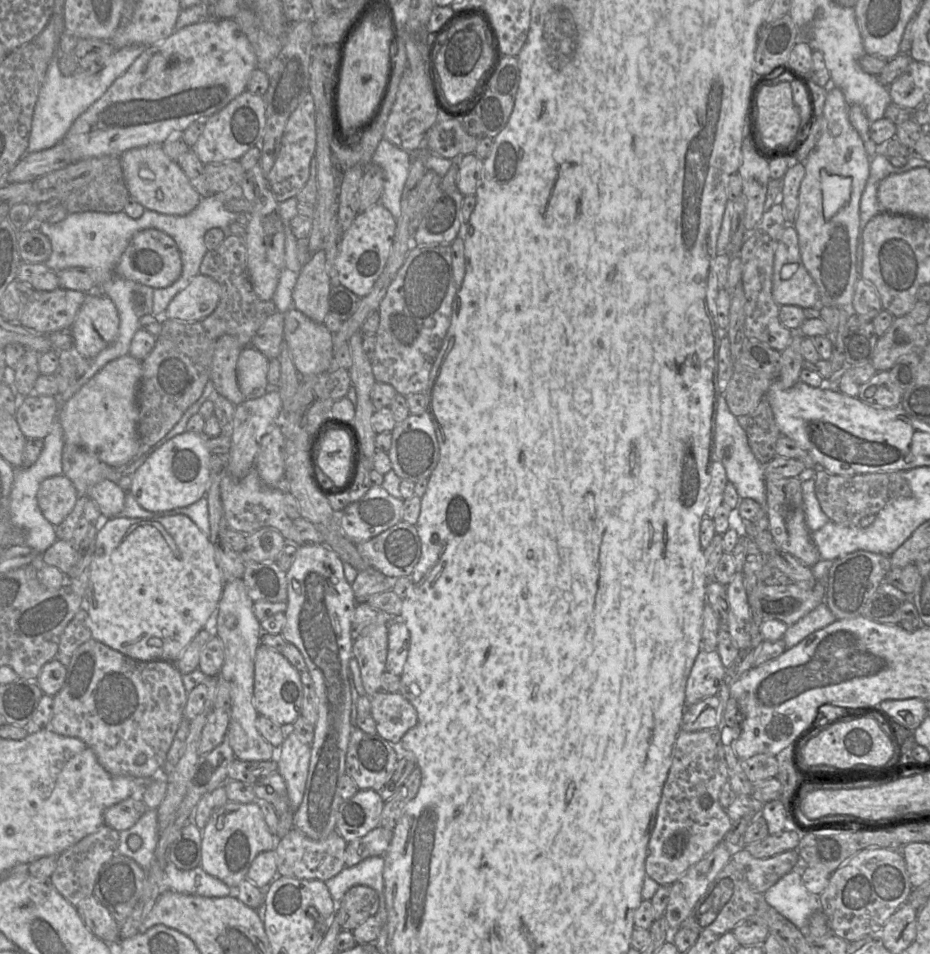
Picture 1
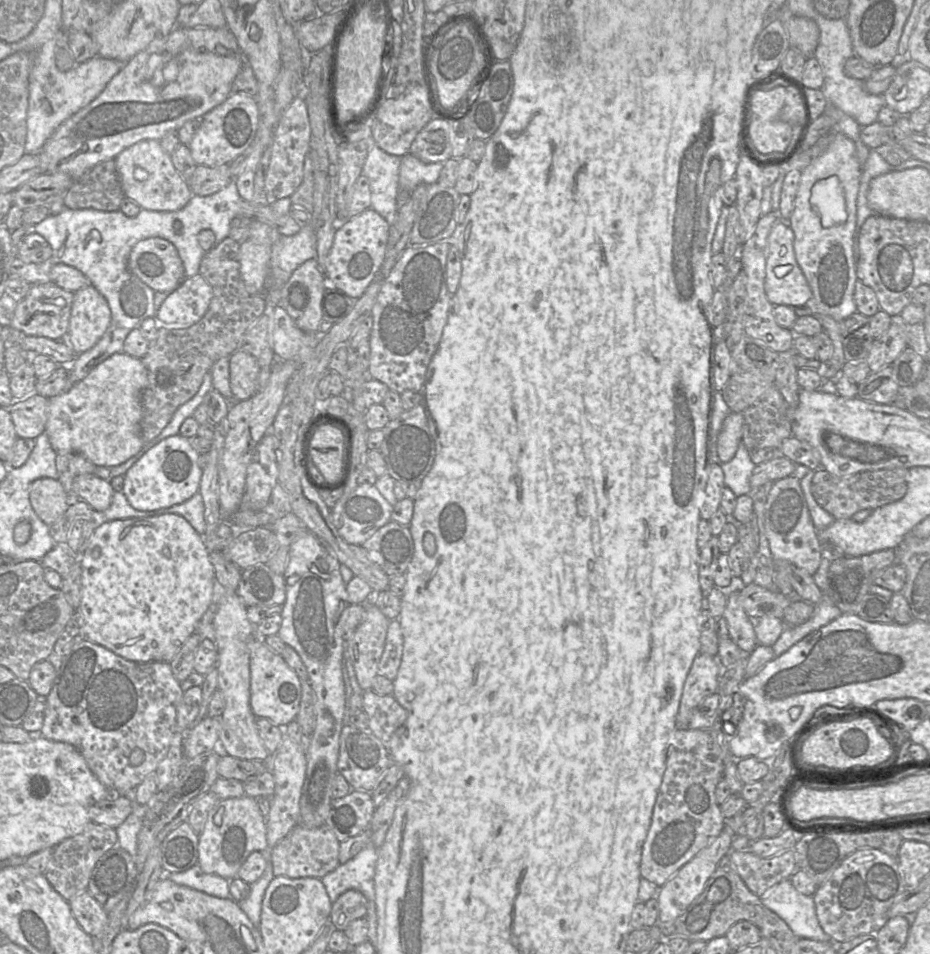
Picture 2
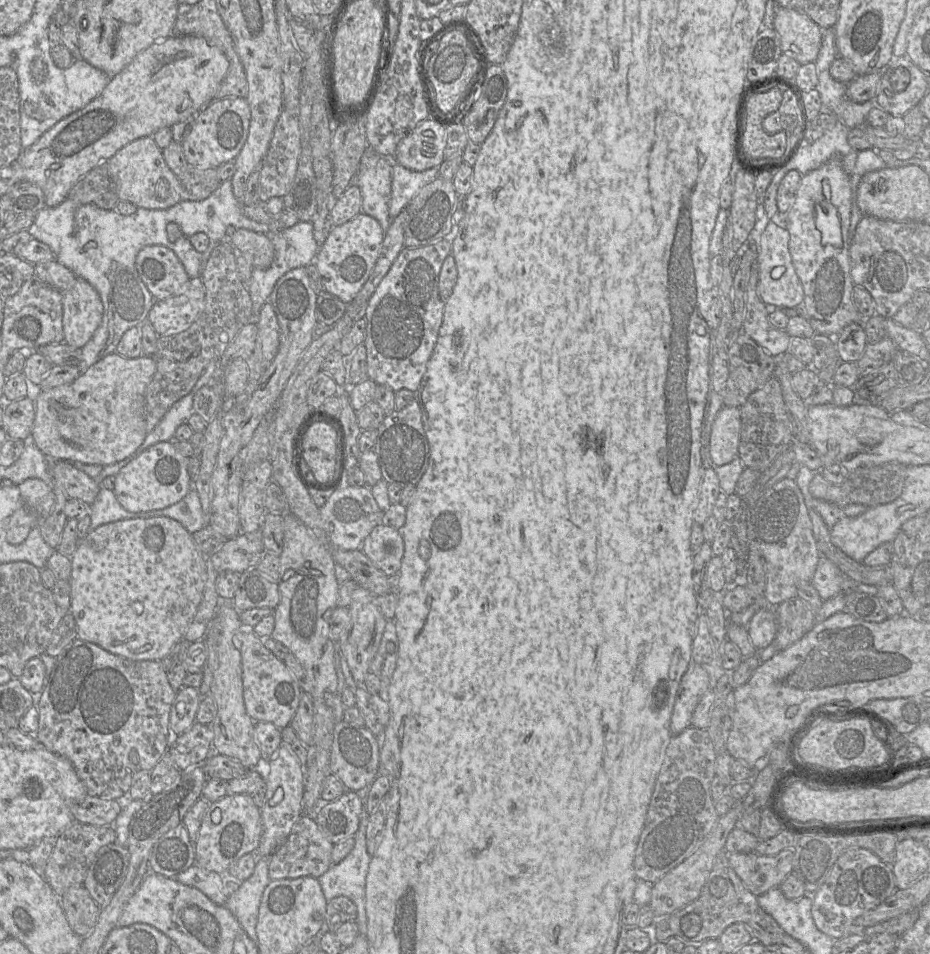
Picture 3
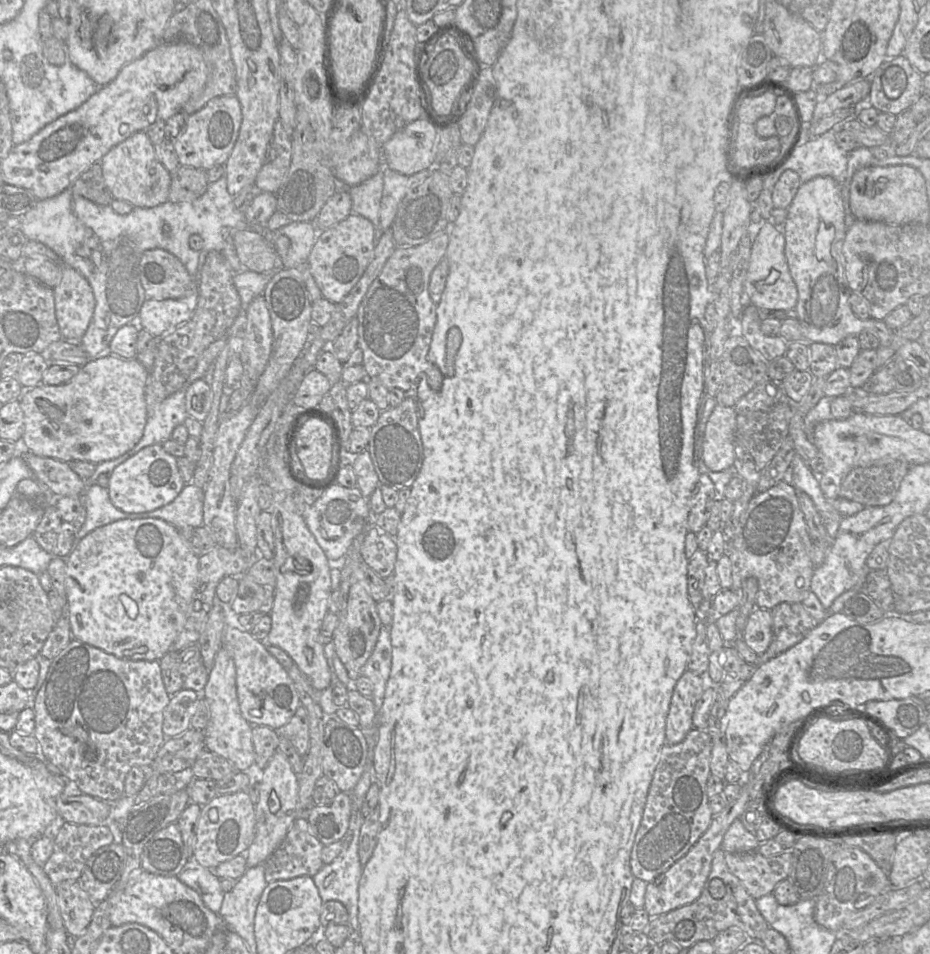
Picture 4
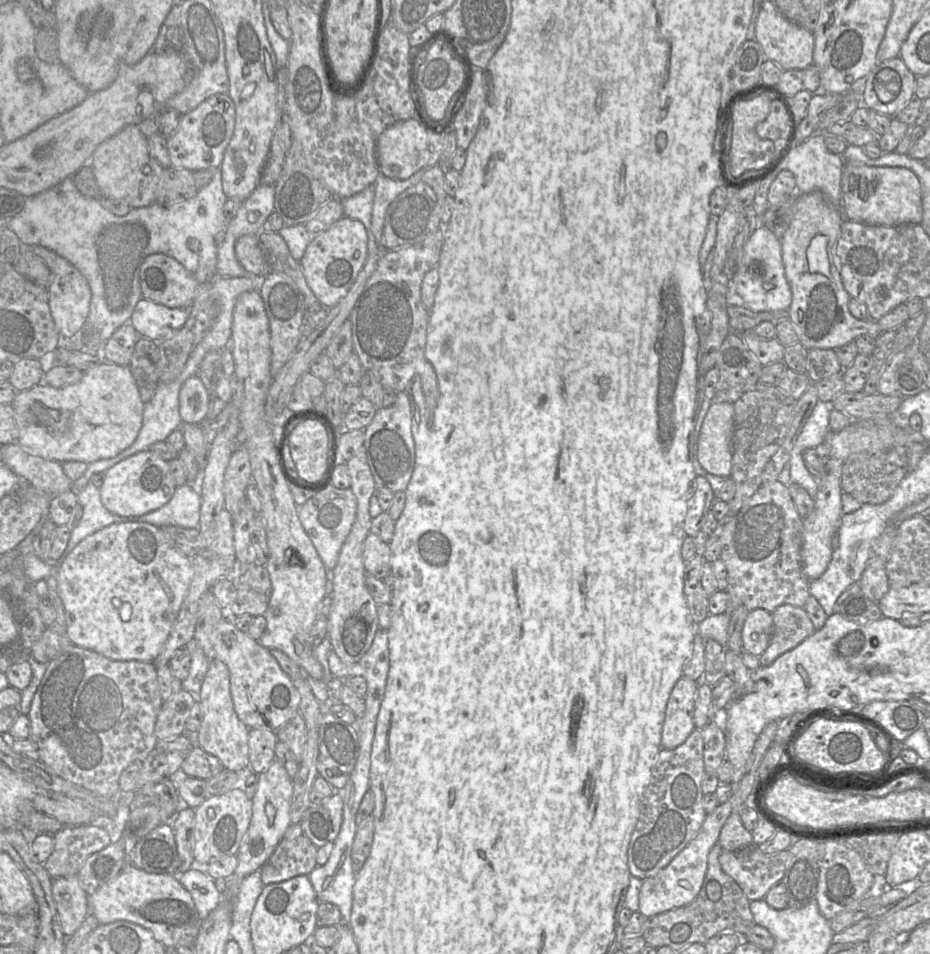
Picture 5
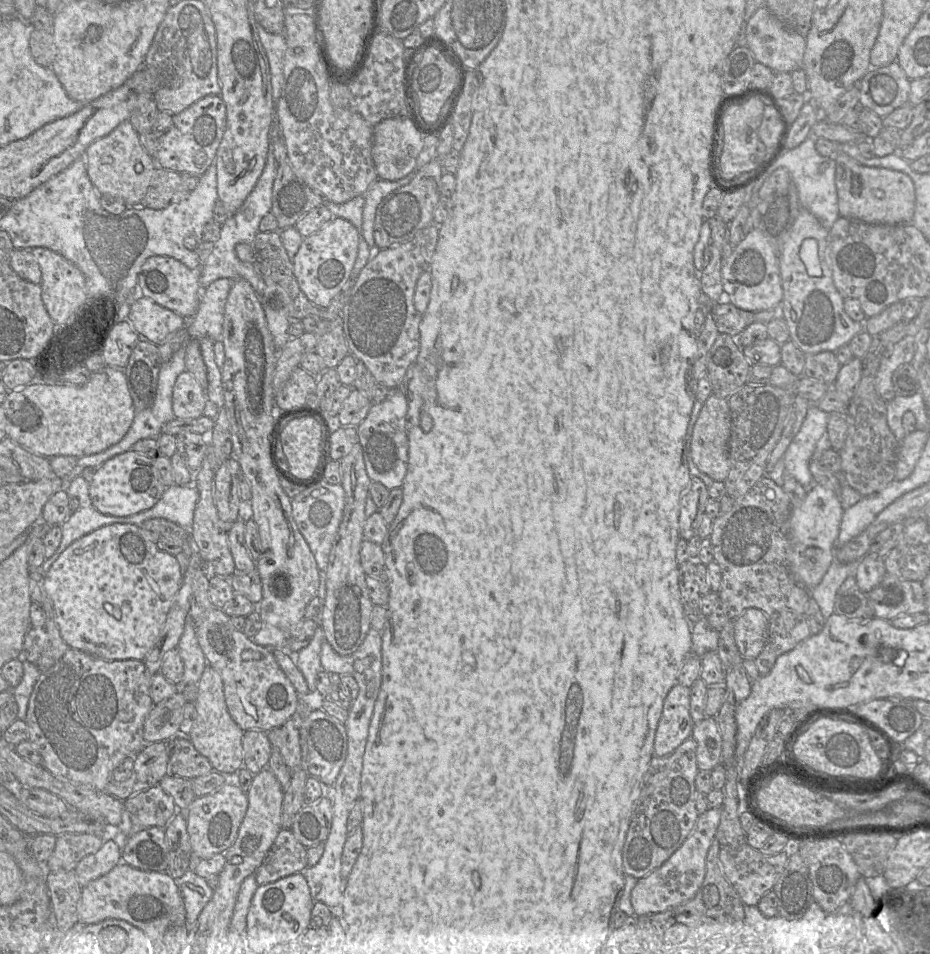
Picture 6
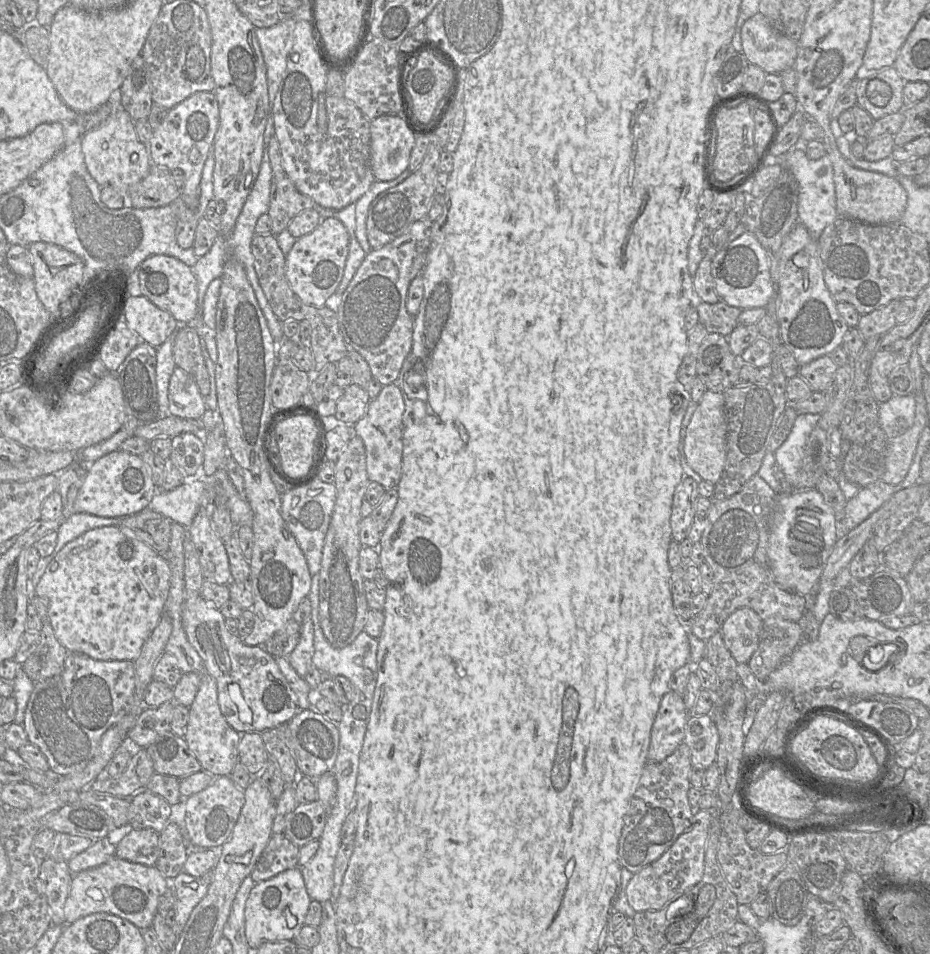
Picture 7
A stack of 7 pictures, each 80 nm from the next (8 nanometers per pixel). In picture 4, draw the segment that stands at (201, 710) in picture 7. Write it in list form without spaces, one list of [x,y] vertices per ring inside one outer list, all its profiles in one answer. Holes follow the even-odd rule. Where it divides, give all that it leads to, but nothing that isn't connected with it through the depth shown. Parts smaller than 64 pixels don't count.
[[[222,646],[217,652],[208,681],[200,693],[210,708],[210,719],[204,730],[206,750],[230,761],[237,771],[246,771],[255,763],[252,742],[253,726],[243,717],[237,696],[236,668],[230,652]]]

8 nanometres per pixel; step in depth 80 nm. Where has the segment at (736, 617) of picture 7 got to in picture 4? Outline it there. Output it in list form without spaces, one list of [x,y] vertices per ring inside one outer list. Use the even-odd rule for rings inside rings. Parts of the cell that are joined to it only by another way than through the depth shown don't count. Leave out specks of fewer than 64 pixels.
[[[756,608],[749,615],[743,631],[743,639],[747,646],[757,655],[765,653],[773,639],[771,610]]]

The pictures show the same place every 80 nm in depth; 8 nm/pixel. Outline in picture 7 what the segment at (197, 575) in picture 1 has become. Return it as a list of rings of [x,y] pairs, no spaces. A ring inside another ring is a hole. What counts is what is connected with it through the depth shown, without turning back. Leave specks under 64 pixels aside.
[[[103,526],[93,528],[67,543],[49,563],[40,581],[34,587],[34,592],[47,608],[50,623],[57,640],[69,653],[83,654],[95,660],[131,660],[134,662],[139,657],[145,641],[156,628],[164,614],[165,602],[170,588],[170,577],[171,570],[164,557],[140,541],[131,529],[123,526]]]

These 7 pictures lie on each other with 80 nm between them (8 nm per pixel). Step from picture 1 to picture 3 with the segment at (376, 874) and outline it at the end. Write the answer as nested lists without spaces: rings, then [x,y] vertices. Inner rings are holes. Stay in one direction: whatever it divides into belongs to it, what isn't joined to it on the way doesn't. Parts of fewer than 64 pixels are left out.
[[[364,812],[359,828],[354,835],[355,844],[351,852],[339,863],[333,865],[319,878],[327,901],[346,896],[357,907],[356,923],[359,934],[367,934],[367,915],[365,909],[365,886],[372,856],[366,845],[367,814]]]

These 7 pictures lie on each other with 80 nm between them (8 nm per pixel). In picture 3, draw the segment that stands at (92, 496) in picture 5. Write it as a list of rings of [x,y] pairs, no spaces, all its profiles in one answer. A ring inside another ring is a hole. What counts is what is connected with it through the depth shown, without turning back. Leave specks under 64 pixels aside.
[[[100,487],[95,501],[90,505],[90,531],[103,524],[136,518],[148,518],[148,512],[133,513],[125,510],[118,502],[113,490]]]

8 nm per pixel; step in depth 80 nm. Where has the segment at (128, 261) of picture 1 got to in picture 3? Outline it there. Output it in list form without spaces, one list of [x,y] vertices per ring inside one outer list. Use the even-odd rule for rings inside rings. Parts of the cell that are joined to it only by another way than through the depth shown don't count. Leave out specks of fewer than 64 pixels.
[[[148,245],[137,254],[135,267],[154,300],[183,293],[190,277],[175,252],[162,245]]]

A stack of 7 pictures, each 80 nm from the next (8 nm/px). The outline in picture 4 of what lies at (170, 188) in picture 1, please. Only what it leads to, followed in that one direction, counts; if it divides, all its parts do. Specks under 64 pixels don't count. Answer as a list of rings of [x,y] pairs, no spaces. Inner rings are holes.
[[[145,131],[136,132],[114,146],[99,163],[113,199],[126,201],[134,208],[155,207],[168,201],[171,173],[158,161],[154,144]]]

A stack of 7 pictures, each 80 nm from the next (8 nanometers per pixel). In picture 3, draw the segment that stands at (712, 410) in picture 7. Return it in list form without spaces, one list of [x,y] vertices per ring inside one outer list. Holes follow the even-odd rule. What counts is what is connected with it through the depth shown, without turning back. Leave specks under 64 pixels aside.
[[[723,406],[711,426],[709,451],[717,466],[732,462],[737,456],[740,443],[740,408]]]

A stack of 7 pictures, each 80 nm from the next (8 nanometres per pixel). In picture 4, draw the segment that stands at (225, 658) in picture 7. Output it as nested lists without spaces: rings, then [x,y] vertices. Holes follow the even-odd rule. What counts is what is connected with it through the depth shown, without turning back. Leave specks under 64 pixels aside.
[[[233,623],[222,636],[222,646],[231,654],[236,668],[236,688],[243,717],[252,726],[267,726],[279,732],[300,705],[300,697],[287,669],[271,655],[264,644]]]

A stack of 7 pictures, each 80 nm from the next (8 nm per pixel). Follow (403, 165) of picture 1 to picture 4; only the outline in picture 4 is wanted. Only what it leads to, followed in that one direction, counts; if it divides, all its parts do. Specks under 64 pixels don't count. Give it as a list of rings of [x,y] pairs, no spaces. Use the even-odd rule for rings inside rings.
[[[380,170],[364,182],[349,188],[353,214],[367,218],[374,225],[375,245],[384,233],[379,221],[383,186],[384,174],[383,170]]]

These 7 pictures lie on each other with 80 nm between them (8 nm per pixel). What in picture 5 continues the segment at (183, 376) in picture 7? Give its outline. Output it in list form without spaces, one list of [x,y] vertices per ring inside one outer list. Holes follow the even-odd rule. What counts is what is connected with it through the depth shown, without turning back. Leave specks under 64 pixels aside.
[[[191,376],[185,380],[178,399],[183,423],[199,424],[206,418],[209,394],[198,376]]]

